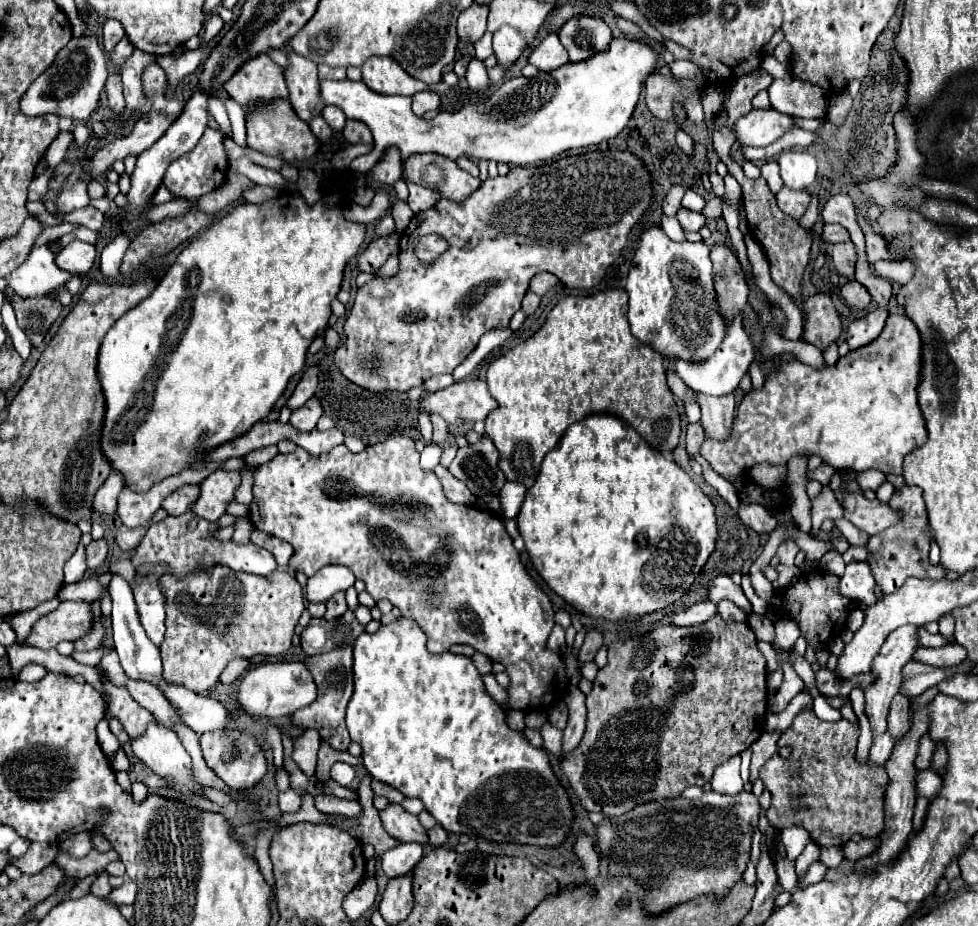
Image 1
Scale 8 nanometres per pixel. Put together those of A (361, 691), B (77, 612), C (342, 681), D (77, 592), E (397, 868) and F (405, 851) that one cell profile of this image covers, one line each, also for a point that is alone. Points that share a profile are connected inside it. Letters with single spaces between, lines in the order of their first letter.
A
B
C
D
E F

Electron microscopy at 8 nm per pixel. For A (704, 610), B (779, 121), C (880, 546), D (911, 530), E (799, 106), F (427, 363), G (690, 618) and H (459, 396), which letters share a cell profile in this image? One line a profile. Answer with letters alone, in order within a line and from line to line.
A G
B
C D
E
F
H

